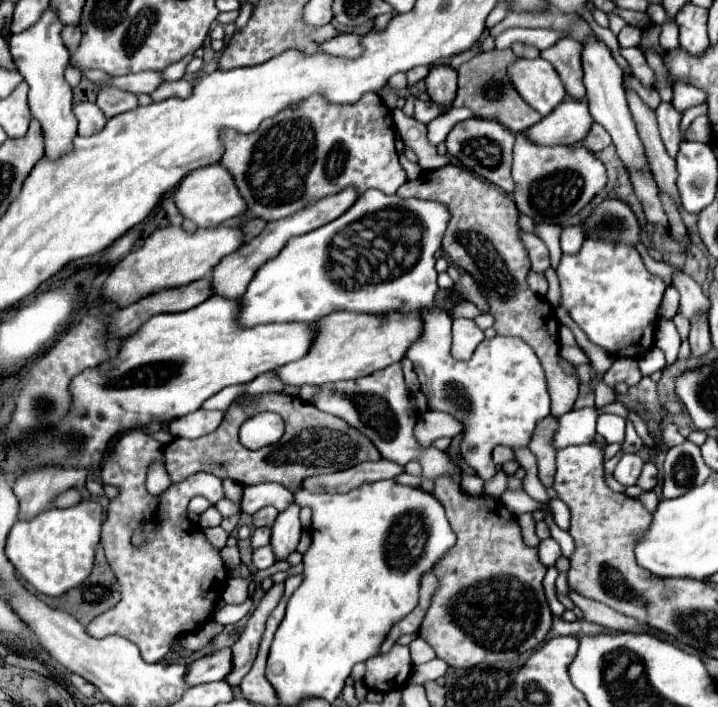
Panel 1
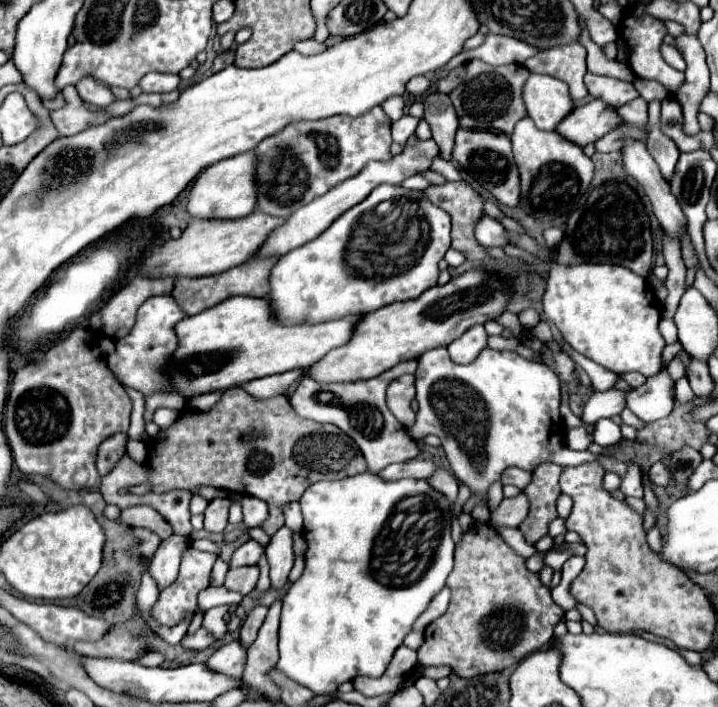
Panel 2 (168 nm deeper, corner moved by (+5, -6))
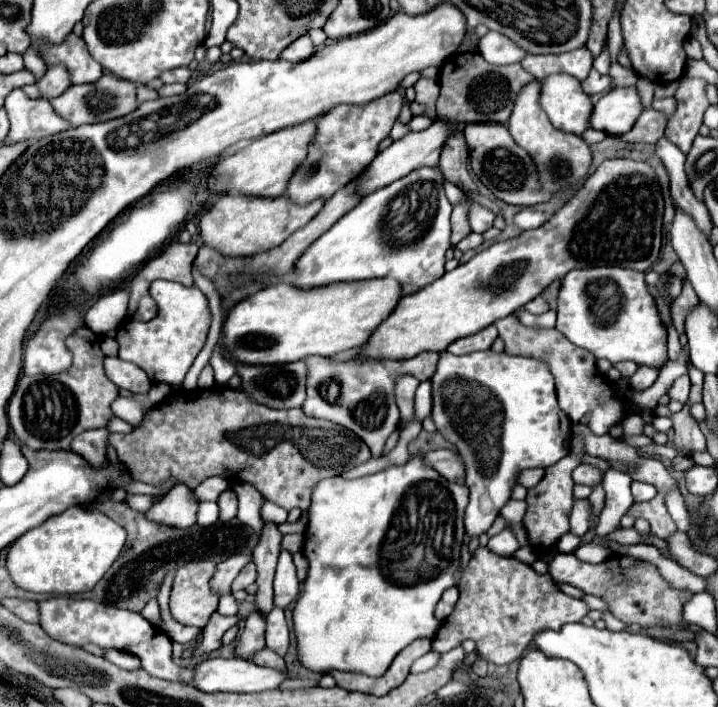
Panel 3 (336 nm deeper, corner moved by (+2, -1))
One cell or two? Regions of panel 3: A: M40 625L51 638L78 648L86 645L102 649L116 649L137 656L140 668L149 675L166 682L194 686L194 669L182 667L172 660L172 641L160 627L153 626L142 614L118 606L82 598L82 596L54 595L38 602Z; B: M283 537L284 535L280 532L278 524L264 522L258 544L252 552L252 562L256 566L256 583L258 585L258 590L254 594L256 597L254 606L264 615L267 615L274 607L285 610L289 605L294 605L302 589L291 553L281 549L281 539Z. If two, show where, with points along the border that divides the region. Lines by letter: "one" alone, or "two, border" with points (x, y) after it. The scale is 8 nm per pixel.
A: one
B: two, border (282, 549), (278, 555), (273, 576), (272, 604), (274, 606)

